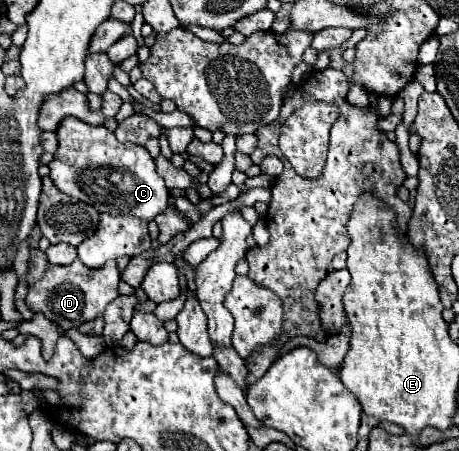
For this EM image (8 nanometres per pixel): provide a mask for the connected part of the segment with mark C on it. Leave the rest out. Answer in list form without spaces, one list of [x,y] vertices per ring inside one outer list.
[[[72,117],[60,121],[56,134],[58,149],[48,167],[49,177],[60,191],[110,215],[134,215],[152,221],[158,213],[166,211],[170,195],[146,149],[120,143],[102,125],[88,125]]]

